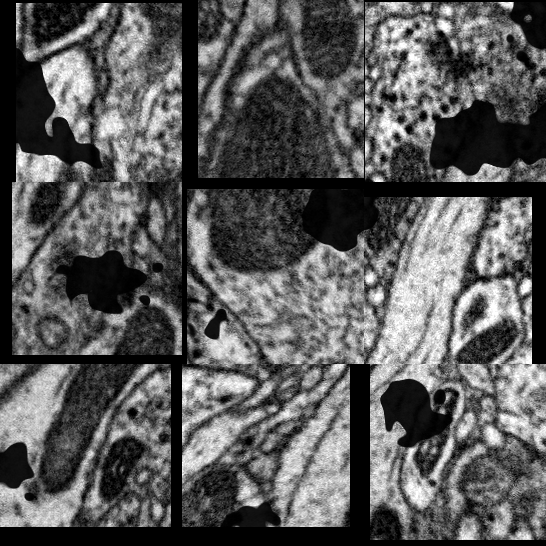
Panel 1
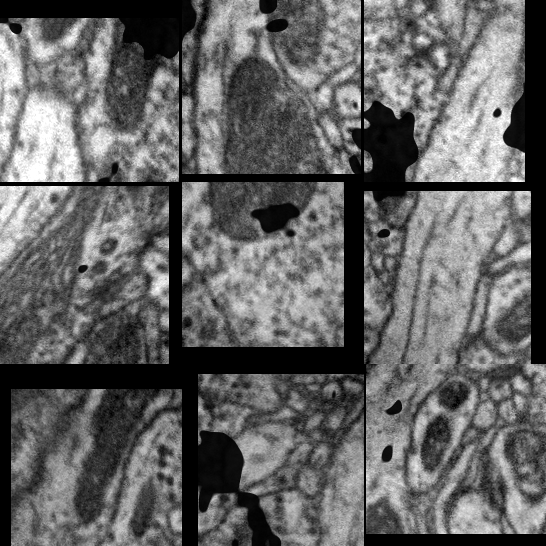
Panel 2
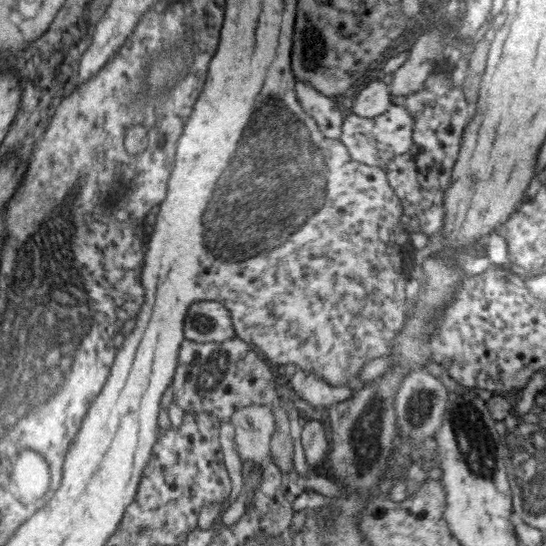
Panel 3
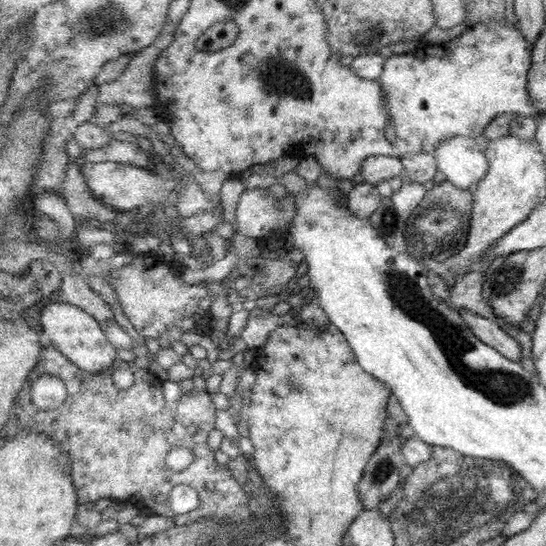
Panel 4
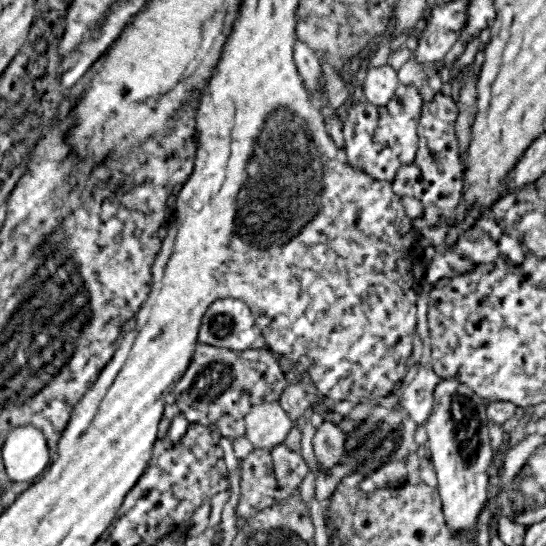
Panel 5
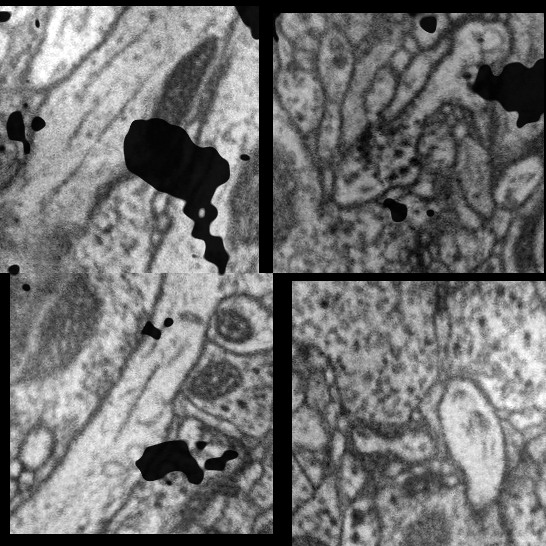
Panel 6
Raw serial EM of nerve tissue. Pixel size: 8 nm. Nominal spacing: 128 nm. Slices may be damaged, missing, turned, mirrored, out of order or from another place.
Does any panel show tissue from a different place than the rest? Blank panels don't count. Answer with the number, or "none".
4

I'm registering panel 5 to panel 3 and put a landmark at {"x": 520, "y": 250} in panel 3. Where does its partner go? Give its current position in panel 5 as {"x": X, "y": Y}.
{"x": 524, "y": 247}

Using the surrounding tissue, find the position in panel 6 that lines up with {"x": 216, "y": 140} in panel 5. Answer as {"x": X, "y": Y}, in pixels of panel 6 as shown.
{"x": 202, "y": 141}

